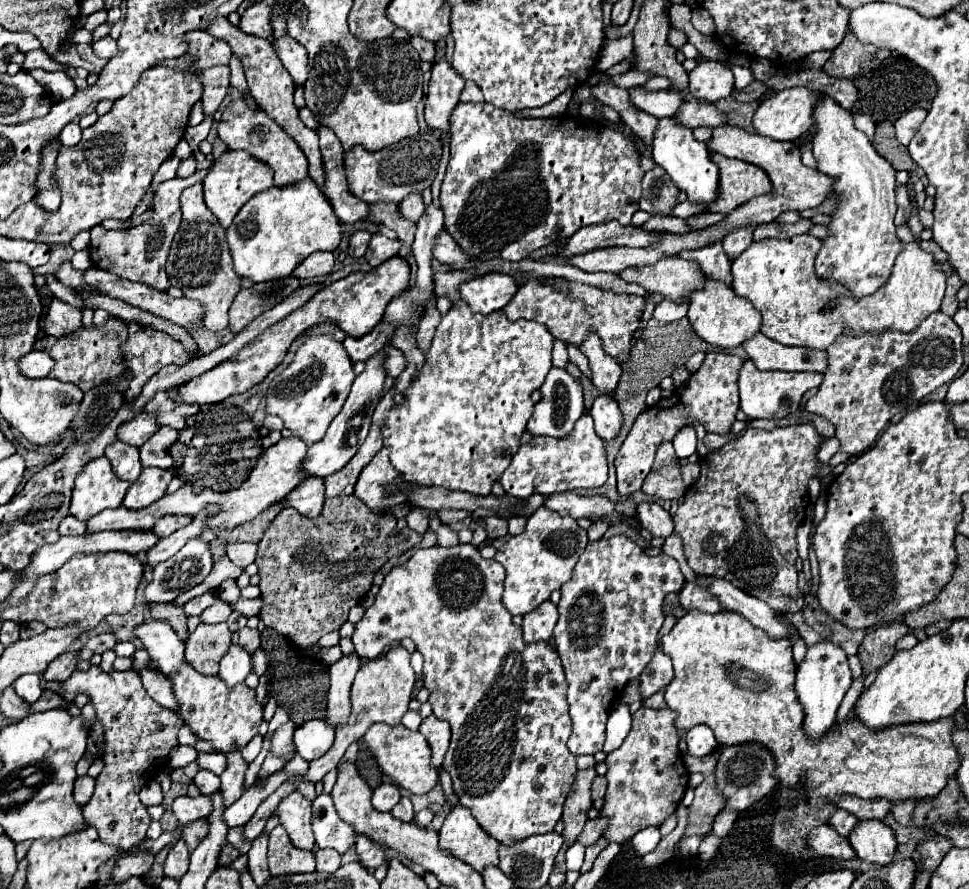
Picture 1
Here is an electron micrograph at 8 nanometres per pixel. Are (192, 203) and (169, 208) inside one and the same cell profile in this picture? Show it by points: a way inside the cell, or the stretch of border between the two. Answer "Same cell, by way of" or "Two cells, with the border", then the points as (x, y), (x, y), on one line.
Two cells, with the border (170, 285), (165, 266), (175, 234), (178, 232), (182, 222), (180, 197), (183, 190), (202, 181)

